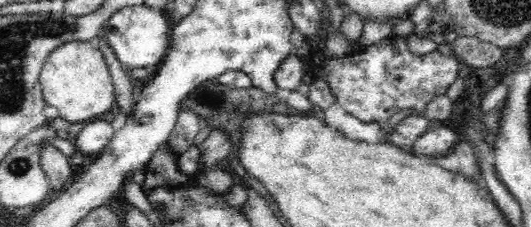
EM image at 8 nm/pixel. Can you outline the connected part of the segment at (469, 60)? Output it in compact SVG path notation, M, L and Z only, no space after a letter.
M457 36L449 44L452 53L460 60L461 64L475 68L487 68L501 60L503 50L489 42L483 42L477 37Z

